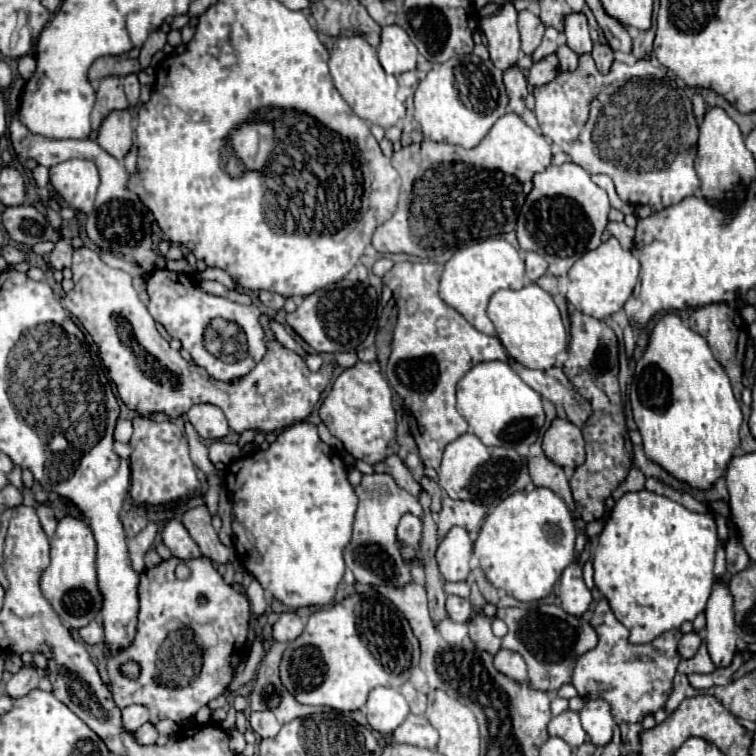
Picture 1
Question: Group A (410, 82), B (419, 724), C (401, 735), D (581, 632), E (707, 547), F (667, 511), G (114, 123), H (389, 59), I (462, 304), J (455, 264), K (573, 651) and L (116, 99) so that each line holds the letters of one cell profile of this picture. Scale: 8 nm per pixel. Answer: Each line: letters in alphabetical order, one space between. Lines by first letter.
A
B C
D K
E F
G
H
I J
L

